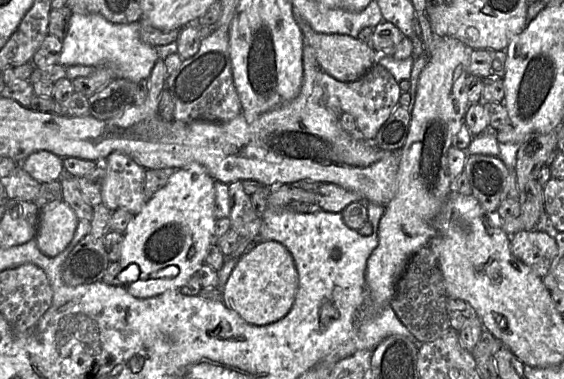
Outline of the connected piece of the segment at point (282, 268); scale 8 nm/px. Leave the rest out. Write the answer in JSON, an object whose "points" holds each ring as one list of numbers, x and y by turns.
{"points":[[277,241,256,243,239,260,221,290,222,301,247,323,269,325,284,318,292,309,299,276,290,251]]}

